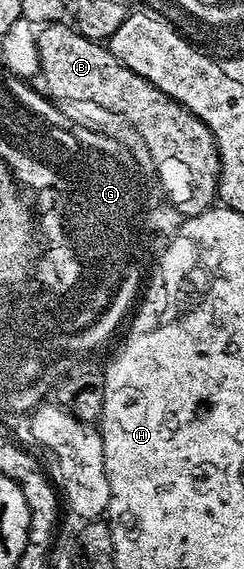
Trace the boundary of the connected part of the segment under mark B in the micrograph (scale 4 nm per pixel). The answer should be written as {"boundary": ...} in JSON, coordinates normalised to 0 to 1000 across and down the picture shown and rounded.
{"boundary":[[[283,40],[184,44],[156,56],[156,123],[184,160],[221,176],[287,169],[287,176],[352,176],[369,162],[402,162],[402,176],[467,197],[500,197],[516,211],[549,211],[648,281],[648,302],[664,302],[664,323],[713,353],[713,364],[750,383],[799,380],[852,369],[893,341],[893,258],[869,228],[775,197],[754,185],[689,172],[672,158],[623,151],[607,137],[574,137],[508,109],[451,93],[430,76],[365,70],[320,58],[316,47]]]}

